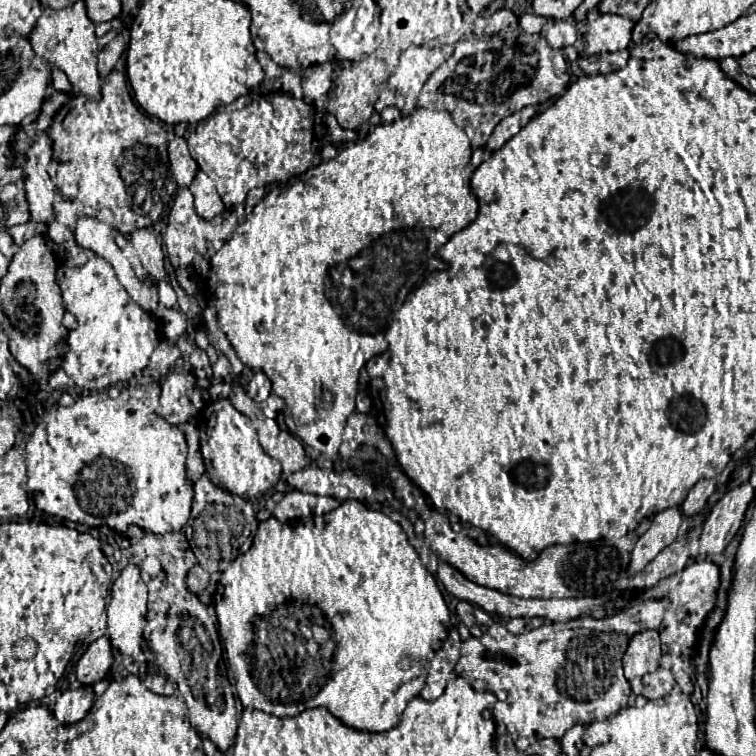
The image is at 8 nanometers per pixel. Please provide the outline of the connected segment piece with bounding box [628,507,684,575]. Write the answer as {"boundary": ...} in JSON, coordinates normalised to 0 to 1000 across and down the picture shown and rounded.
{"boundary":[[[886,671],[886,673],[870,676],[862,684],[862,692],[852,702],[852,708],[847,708],[844,716],[836,721],[831,755],[836,761],[847,758],[881,721],[897,713],[902,694],[905,694],[905,687],[897,673]]]}

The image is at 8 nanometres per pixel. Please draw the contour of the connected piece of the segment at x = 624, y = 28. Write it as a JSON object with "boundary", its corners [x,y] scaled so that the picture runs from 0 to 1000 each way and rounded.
{"boundary":[[[794,17],[778,33],[770,46],[772,73],[788,73],[799,67],[817,67],[833,60],[836,28],[812,17]]]}

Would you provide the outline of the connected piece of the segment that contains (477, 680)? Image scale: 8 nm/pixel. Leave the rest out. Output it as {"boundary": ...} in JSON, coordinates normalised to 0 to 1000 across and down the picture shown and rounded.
{"boundary":[[[857,790],[847,798],[833,798],[820,808],[812,808],[810,813],[802,813],[796,819],[786,816],[762,816],[749,824],[728,824],[722,821],[712,832],[677,840],[667,827],[653,824],[646,829],[646,835],[635,845],[619,845],[611,853],[611,866],[601,882],[601,890],[619,901],[619,906],[627,914],[648,914],[656,919],[653,933],[653,951],[661,959],[669,959],[672,972],[680,980],[680,988],[685,993],[693,993],[706,980],[714,980],[720,975],[728,978],[743,978],[749,964],[754,964],[759,956],[778,956],[778,954],[802,954],[815,940],[828,935],[831,922],[836,917],[831,898],[823,890],[820,869],[828,858],[831,845],[854,829],[870,832],[878,821],[878,811],[884,808],[884,792],[881,790]]]}

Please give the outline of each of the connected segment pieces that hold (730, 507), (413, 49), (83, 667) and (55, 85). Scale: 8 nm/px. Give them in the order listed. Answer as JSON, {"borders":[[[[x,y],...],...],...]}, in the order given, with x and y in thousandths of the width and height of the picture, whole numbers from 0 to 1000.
{"borders":[[[[989,636],[958,649],[931,687],[926,705],[929,731],[955,731],[960,721],[976,710],[995,660],[997,647]]],[[[542,60],[532,73],[524,94],[511,110],[511,120],[497,136],[497,147],[505,147],[511,139],[524,139],[532,152],[545,149],[553,139],[553,123],[566,104],[566,99],[587,83],[587,73],[579,62]]],[[[140,843],[127,845],[101,880],[101,896],[108,906],[124,906],[148,880],[148,856]]],[[[69,89],[66,97],[69,97],[69,118],[74,123],[93,123],[93,107],[90,107],[87,97],[74,91],[74,89]]]]}

